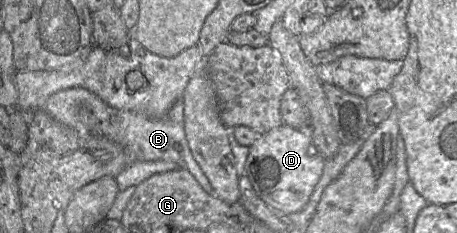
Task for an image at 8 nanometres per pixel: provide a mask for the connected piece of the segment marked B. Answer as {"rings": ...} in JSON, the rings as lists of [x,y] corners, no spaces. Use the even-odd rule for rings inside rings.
{"rings":[[[73,87],[52,94],[42,110],[55,120],[75,129],[80,134],[103,136],[124,148],[128,164],[136,161],[167,161],[187,169],[201,187],[212,194],[212,186],[190,151],[184,128],[184,104],[179,99],[163,119],[152,119],[139,112],[111,107],[91,91]]]}

